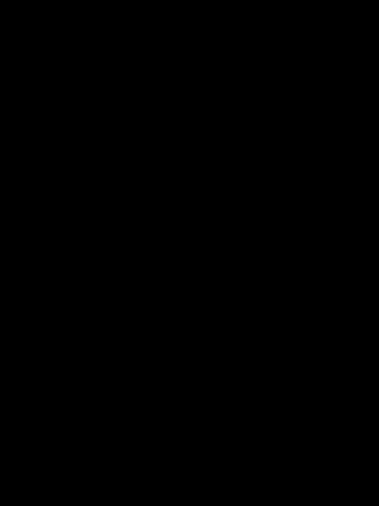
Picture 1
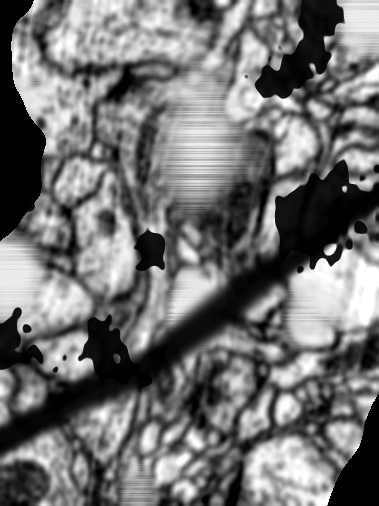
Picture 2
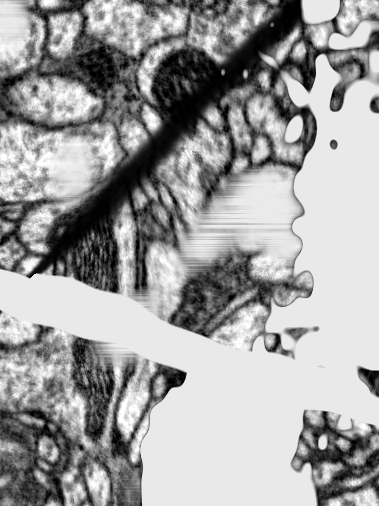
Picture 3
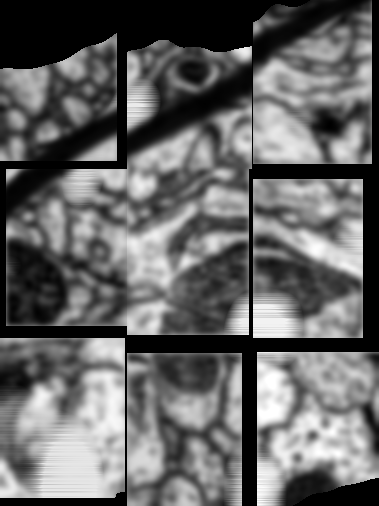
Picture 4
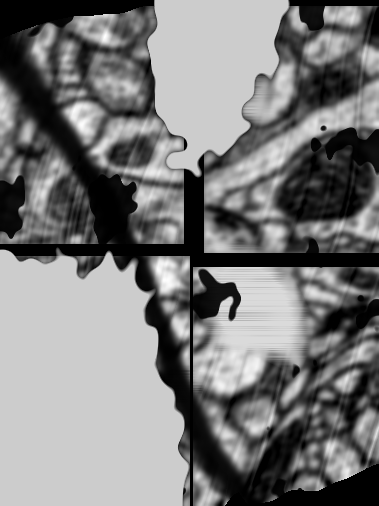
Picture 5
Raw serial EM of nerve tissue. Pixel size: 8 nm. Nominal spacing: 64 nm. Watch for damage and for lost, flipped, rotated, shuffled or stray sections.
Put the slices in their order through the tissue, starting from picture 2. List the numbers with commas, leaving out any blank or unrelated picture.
2, 5, 4, 3

